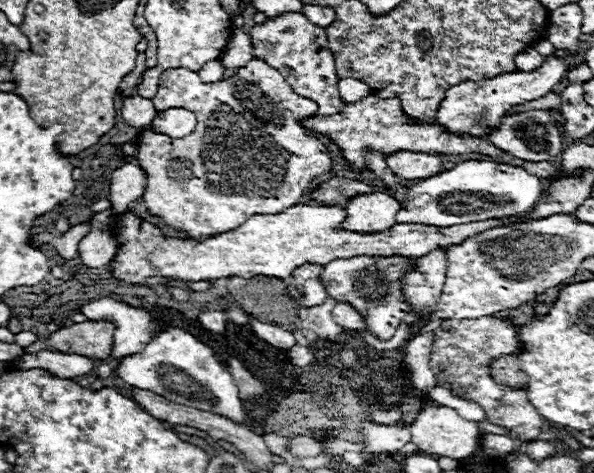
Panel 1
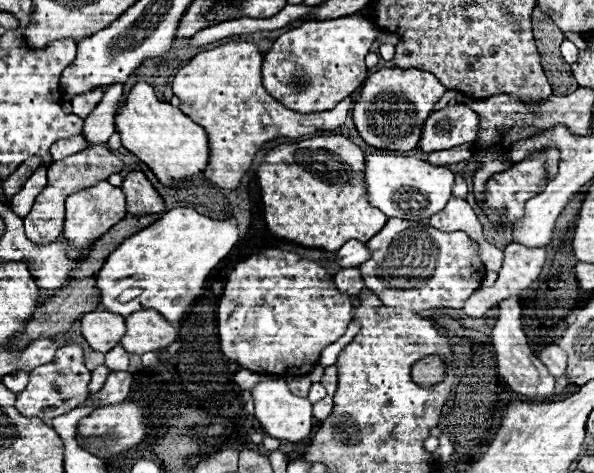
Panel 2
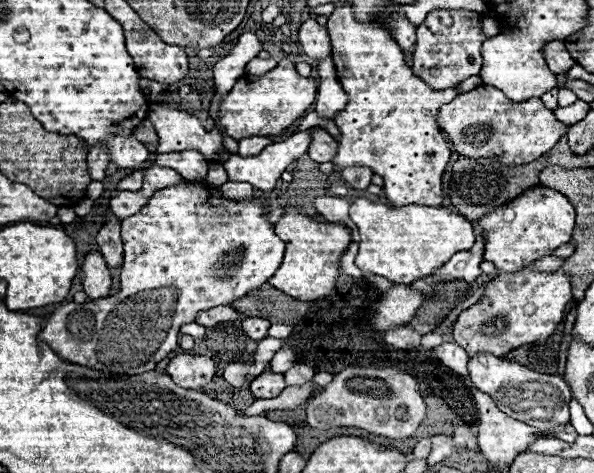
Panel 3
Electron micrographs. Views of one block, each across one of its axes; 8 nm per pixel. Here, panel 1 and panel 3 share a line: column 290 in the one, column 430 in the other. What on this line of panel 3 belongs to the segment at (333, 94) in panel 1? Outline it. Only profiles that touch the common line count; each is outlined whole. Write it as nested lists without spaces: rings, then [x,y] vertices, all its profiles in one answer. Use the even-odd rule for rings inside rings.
[[[434,10],[416,28],[416,46],[412,54],[412,72],[422,78],[432,90],[446,90],[458,86],[470,76],[476,76],[482,66],[480,48],[486,40],[480,32],[478,12],[460,10]]]

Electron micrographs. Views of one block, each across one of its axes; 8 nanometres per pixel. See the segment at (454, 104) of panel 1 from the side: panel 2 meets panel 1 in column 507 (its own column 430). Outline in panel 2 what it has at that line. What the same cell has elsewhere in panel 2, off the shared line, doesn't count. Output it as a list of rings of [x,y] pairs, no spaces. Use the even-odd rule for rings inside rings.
[[[382,68],[366,78],[362,96],[354,104],[354,124],[366,144],[382,150],[410,152],[418,148],[418,140],[428,114],[442,98],[446,88],[430,72],[418,68]]]

